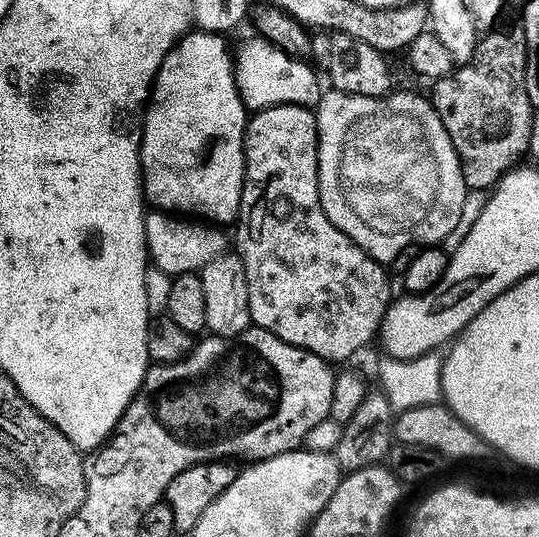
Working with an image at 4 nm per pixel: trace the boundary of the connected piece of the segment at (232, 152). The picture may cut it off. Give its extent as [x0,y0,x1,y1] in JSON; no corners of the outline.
[142,31,248,223]

